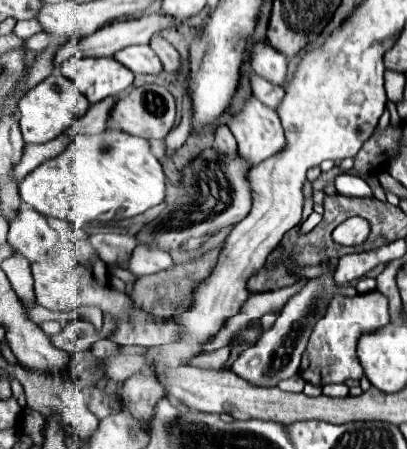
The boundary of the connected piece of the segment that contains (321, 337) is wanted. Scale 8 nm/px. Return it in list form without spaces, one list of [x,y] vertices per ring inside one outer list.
[[[370,291],[356,297],[334,295],[328,303],[324,317],[316,323],[308,347],[302,355],[302,365],[298,375],[312,385],[326,387],[332,383],[346,383],[348,379],[360,379],[364,375],[360,359],[356,355],[356,345],[364,333],[376,333],[390,323],[388,299],[378,291]]]

